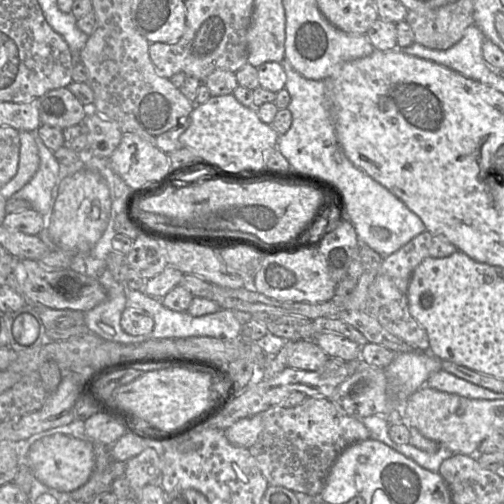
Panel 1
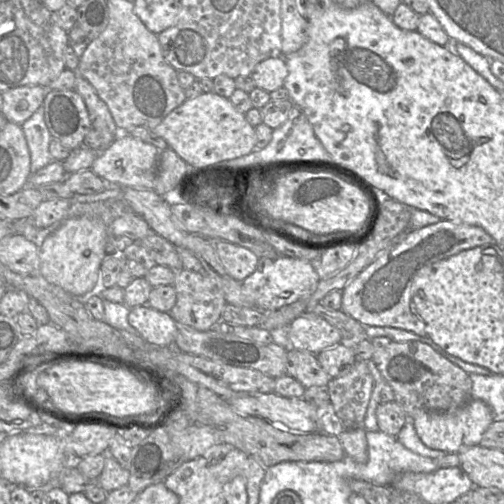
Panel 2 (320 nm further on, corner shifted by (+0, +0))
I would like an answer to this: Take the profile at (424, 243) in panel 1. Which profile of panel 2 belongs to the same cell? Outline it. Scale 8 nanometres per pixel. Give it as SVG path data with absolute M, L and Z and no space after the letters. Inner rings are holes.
M440 220L419 229L408 229L390 248L378 255L370 265L345 286L342 291L341 310L365 327L392 327L413 332L419 336L426 336L425 324L415 313L412 302L412 283L417 273L425 266L456 255L461 251L491 243L494 243L493 238L483 228L450 220Z

